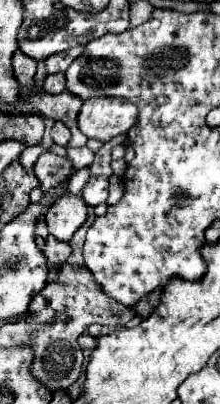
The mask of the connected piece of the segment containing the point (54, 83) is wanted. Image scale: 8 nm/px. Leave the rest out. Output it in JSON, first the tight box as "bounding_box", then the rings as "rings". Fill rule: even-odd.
{"bounding_box":[44,73,66,93],"rings":[[[54,73],[54,75],[48,75],[46,81],[44,81],[44,89],[48,93],[62,93],[66,89],[66,75],[64,73]]]}

